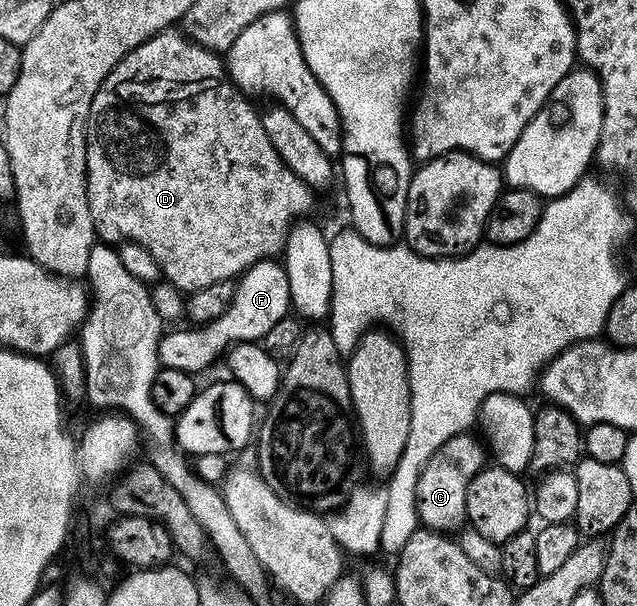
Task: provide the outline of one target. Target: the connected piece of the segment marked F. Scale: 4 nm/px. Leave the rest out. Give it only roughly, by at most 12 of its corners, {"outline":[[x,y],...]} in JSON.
{"outline":[[274,259],[237,280],[216,320],[165,332],[163,368],[200,374],[230,347],[259,342],[291,310]]}

